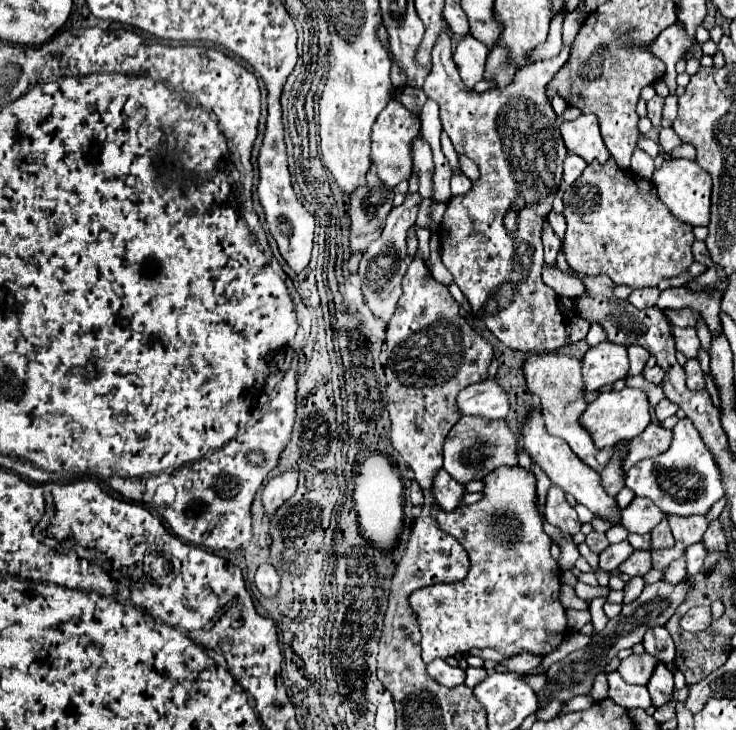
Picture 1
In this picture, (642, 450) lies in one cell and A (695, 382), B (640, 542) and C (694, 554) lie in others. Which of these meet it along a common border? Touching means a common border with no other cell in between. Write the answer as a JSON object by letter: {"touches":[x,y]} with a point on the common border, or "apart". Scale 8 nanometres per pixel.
{"A":"apart","B":"apart","C":"apart"}

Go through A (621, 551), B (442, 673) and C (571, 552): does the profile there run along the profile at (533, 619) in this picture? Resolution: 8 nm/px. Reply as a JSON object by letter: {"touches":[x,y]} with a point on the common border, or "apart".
{"A":"apart","B":{"touches":[435,658]},"C":{"touches":[558,564]}}

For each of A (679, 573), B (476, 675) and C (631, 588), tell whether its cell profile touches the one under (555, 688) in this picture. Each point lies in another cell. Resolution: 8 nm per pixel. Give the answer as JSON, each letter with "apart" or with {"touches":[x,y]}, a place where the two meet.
{"A":{"touches":[674,583]},"B":"apart","C":{"touches":[637,598]}}

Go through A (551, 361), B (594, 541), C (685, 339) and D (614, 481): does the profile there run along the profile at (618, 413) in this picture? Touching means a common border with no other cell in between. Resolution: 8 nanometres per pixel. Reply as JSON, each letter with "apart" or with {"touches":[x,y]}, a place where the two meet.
{"A":{"touches":[589,432]},"B":"apart","C":"apart","D":{"touches":[619,442]}}

